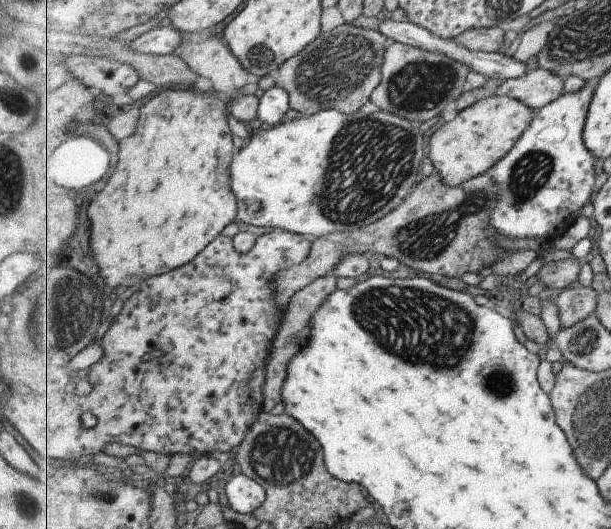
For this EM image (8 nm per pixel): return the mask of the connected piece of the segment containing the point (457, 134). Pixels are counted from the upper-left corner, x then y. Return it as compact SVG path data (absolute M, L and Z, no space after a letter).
M511 96L486 97L460 111L453 120L442 125L429 140L429 158L436 172L448 186L467 183L490 172L518 142L536 118L537 111Z

